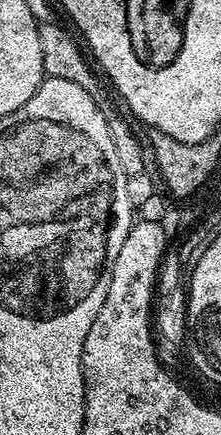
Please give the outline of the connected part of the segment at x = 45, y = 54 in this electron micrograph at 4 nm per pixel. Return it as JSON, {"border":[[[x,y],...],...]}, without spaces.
{"border":[[[42,22],[38,26],[38,37],[40,38],[40,58],[42,59],[42,70],[47,77],[55,76],[56,78],[68,78],[68,82],[76,82],[76,86],[80,86],[80,90],[84,90],[96,102],[96,106],[100,106],[100,110],[104,114],[104,122],[108,122],[108,130],[112,134],[112,142],[116,146],[116,154],[120,158],[120,166],[127,177],[140,174],[147,171],[148,164],[142,161],[142,146],[137,138],[130,133],[128,125],[122,121],[122,116],[116,109],[110,105],[110,100],[106,97],[106,92],[102,89],[103,81],[94,77],[95,69],[86,65],[86,60],[82,57],[83,49],[80,47],[79,41],[76,39],[75,33],[69,27],[61,28],[58,24],[50,24],[51,22]]]}

